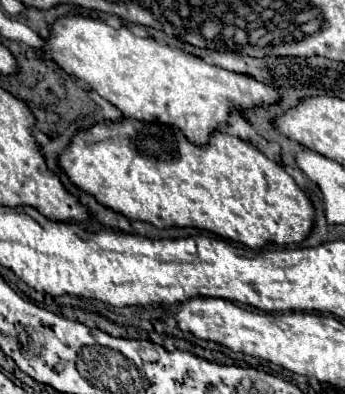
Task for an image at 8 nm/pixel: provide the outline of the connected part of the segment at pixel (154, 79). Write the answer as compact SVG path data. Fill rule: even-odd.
M81 16L59 18L51 26L51 38L47 40L47 46L43 48L43 56L53 58L63 70L87 82L91 90L95 90L101 98L117 106L125 118L173 124L181 128L181 132L197 146L209 144L211 134L217 132L221 124L227 124L227 114L233 108L249 110L255 106L271 106L281 100L275 88L263 82L257 82L251 76L229 72L219 66L207 64L205 60L199 60L193 54L187 54L179 48L171 48L167 44L159 44L153 38L135 36L129 28L111 28L109 24L101 20L91 20L91 18L81 18Z

